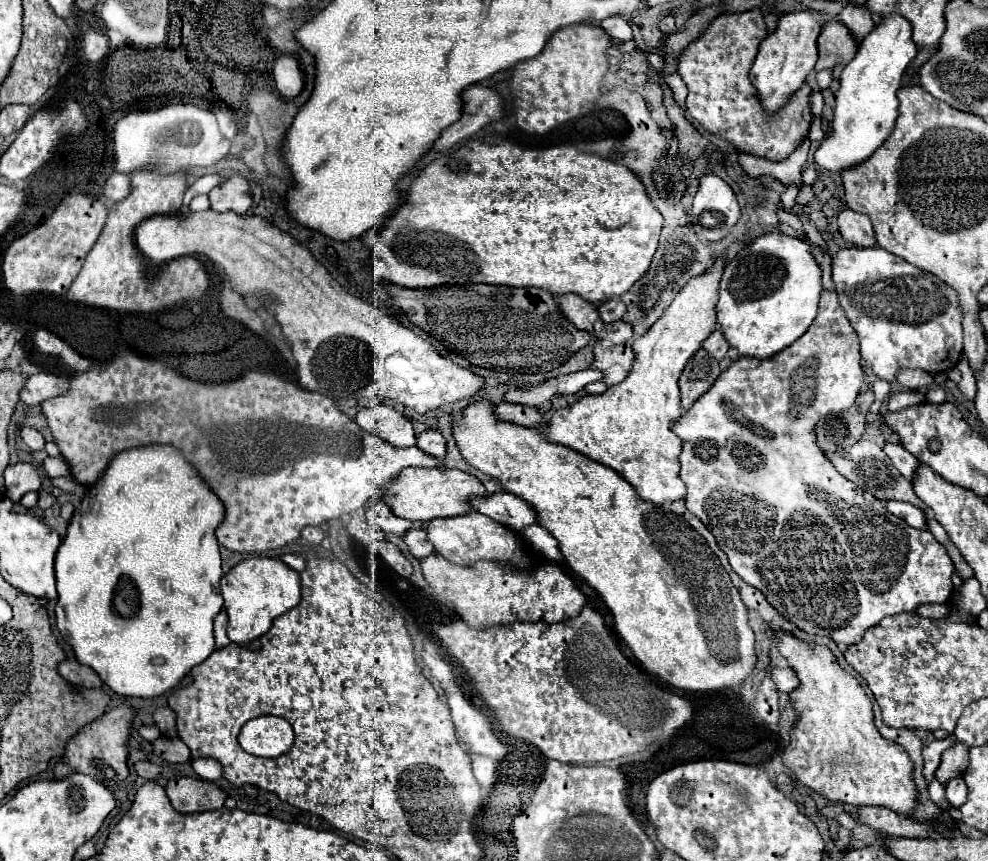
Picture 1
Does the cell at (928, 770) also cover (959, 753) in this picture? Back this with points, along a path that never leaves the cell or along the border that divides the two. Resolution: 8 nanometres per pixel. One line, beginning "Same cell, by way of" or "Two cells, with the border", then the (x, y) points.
Two cells, with the border (934, 778), (936, 770), (940, 765), (941, 755), (958, 742)

